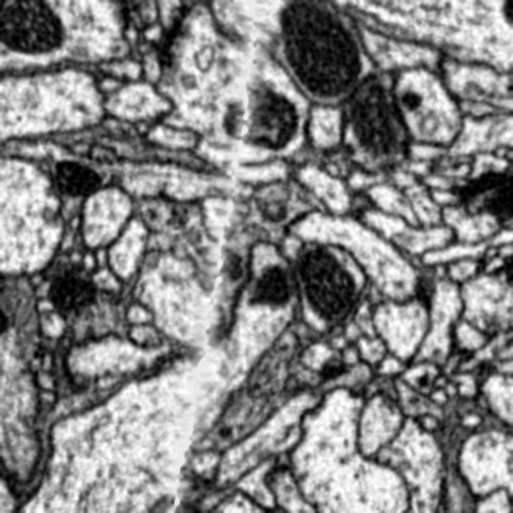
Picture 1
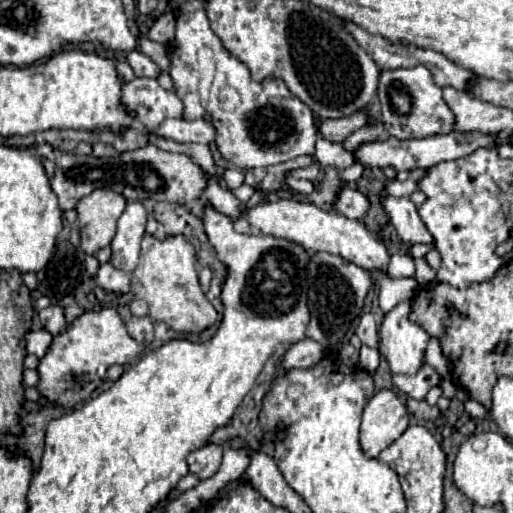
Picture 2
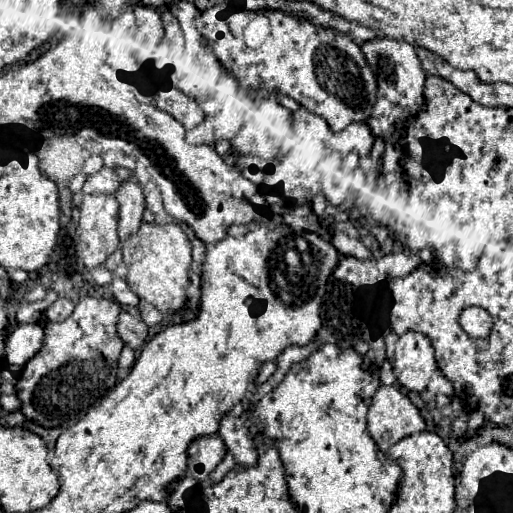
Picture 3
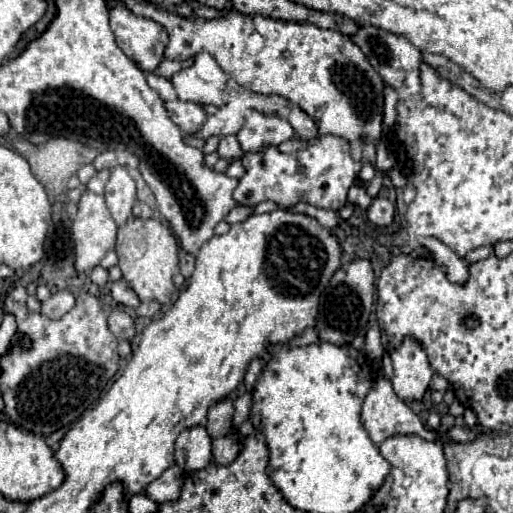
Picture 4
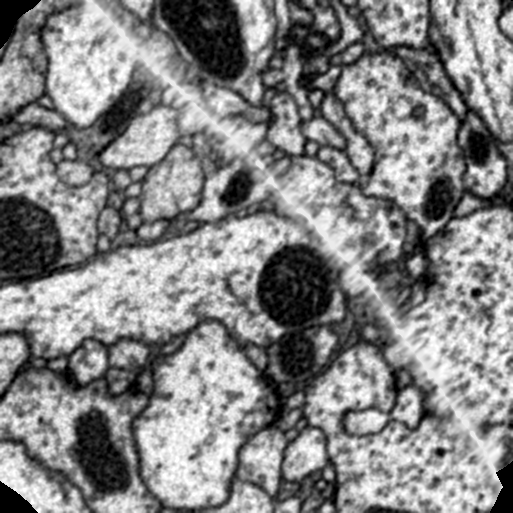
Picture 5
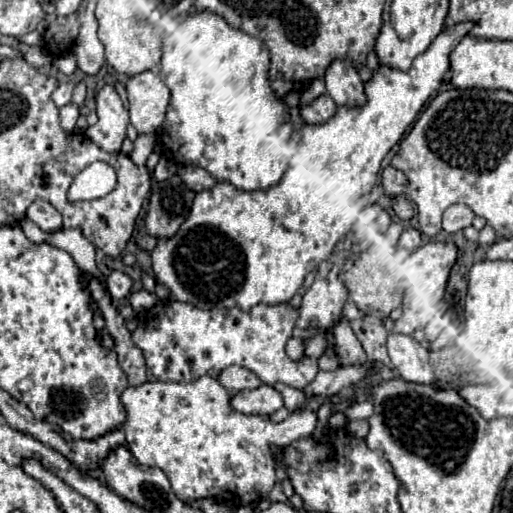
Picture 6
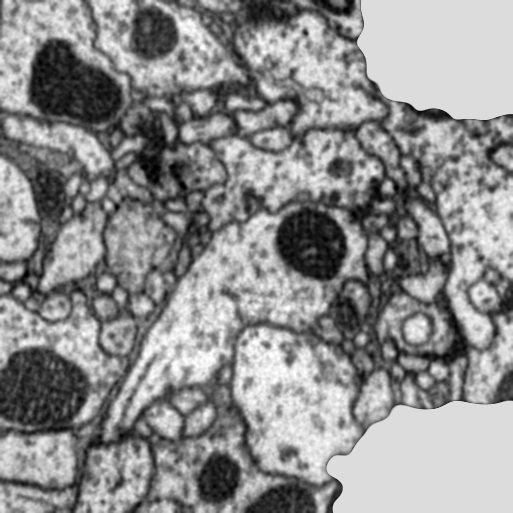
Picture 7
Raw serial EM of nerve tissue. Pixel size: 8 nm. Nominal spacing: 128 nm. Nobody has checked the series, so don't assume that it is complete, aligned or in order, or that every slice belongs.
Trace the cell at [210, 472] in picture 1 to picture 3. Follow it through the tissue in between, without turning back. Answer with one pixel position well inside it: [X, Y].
[204, 455]

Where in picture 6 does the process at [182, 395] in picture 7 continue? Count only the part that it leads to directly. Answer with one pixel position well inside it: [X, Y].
[321, 110]

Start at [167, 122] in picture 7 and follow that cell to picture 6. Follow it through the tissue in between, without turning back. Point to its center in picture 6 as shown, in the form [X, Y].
[329, 362]

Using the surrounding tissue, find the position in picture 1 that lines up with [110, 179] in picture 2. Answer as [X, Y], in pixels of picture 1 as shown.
[109, 183]

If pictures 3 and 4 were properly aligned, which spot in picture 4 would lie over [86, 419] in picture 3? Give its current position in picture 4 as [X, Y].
[82, 417]

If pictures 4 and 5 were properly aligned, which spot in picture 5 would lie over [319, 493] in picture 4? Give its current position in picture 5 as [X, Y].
[161, 483]

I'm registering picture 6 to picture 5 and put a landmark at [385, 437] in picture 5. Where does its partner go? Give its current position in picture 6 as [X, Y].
[54, 187]

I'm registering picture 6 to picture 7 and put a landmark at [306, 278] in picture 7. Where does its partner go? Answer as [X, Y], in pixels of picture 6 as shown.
[212, 235]

